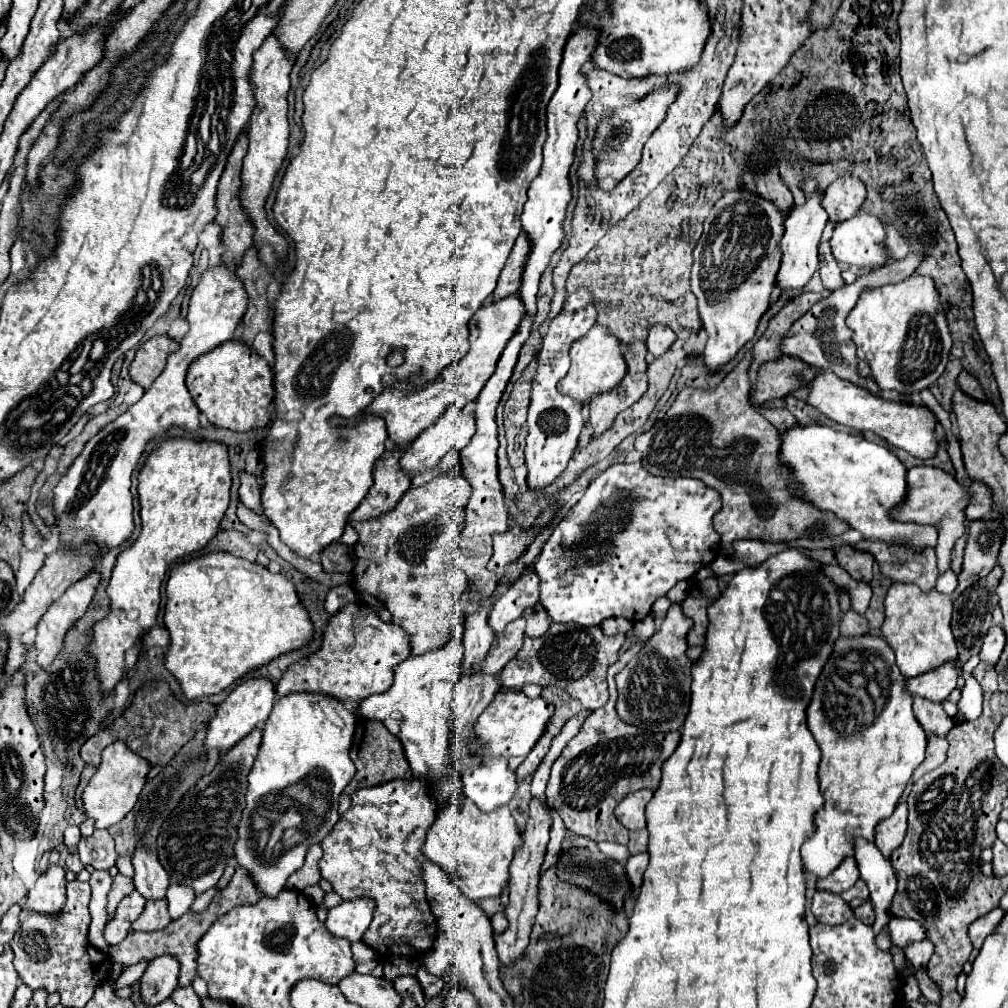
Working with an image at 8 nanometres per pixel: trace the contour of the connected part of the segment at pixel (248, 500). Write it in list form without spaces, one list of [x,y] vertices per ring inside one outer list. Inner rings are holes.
[[[245,470],[239,472],[239,498],[241,502],[251,508],[251,510],[259,510],[263,514],[263,508],[261,508],[261,494],[259,494],[259,488],[257,488],[257,480],[255,476],[247,474]]]

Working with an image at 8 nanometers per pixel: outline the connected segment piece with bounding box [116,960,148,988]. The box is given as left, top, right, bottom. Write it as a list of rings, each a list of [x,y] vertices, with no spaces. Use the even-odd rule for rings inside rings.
[[[142,960],[137,964],[127,967],[123,972],[123,974],[117,980],[116,988],[122,988],[131,985],[133,984],[133,982],[139,980],[144,974],[147,966],[148,966],[148,962]]]

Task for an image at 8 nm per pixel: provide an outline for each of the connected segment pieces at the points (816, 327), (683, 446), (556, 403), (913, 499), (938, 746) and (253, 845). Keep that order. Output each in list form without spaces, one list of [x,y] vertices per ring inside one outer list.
[[[907,254],[903,260],[897,260],[897,262],[889,262],[885,264],[883,268],[877,268],[873,272],[867,272],[863,276],[859,276],[853,284],[849,286],[843,286],[839,290],[835,290],[835,294],[831,292],[827,298],[823,298],[819,304],[815,304],[811,308],[811,312],[807,312],[807,316],[799,318],[793,326],[791,326],[791,332],[785,336],[783,340],[783,354],[789,354],[789,356],[797,356],[801,358],[803,362],[815,366],[815,368],[821,368],[821,370],[833,370],[833,374],[837,374],[839,378],[845,378],[845,380],[853,380],[855,384],[867,388],[869,392],[875,392],[875,394],[881,394],[879,386],[871,380],[871,378],[859,378],[857,376],[857,360],[855,360],[855,344],[851,340],[853,332],[851,328],[847,328],[845,324],[845,318],[847,314],[855,308],[859,296],[863,290],[873,290],[873,288],[881,288],[885,284],[895,284],[895,282],[901,282],[905,278],[909,278],[913,274],[913,270],[917,268],[919,260],[921,260],[923,254]]]
[[[751,352],[715,390],[681,390],[665,416],[635,440],[635,448],[643,454],[643,466],[655,476],[697,478],[721,494],[723,508],[713,524],[727,552],[731,552],[731,542],[745,538],[763,542],[799,538],[815,522],[825,524],[833,536],[843,534],[849,528],[847,522],[791,496],[791,472],[781,462],[781,436],[749,402],[749,364]]]
[[[579,290],[571,294],[563,306],[563,310],[551,320],[549,332],[541,340],[539,348],[539,370],[533,382],[531,392],[531,404],[529,404],[529,436],[525,446],[525,466],[529,470],[527,474],[527,486],[533,492],[539,492],[553,484],[563,470],[567,468],[569,460],[573,458],[579,442],[579,434],[583,430],[583,416],[581,416],[581,404],[577,400],[571,400],[569,396],[563,396],[557,392],[557,382],[567,374],[569,370],[569,348],[575,340],[585,336],[589,328],[595,324],[595,308],[591,302],[591,294],[587,290]]]
[[[915,466],[907,472],[907,504],[895,512],[899,520],[915,520],[917,524],[935,524],[939,528],[939,544],[937,552],[937,568],[939,574],[945,574],[951,562],[951,548],[959,536],[965,534],[965,508],[971,500],[969,486],[959,484],[955,474],[949,474],[935,466]]]
[[[931,736],[931,740],[927,740],[925,760],[923,760],[923,762],[917,766],[917,770],[913,772],[911,782],[917,782],[923,774],[927,774],[927,772],[931,772],[933,768],[937,768],[939,764],[943,764],[945,752],[947,752],[947,740],[945,740],[945,738],[935,738],[935,736]]]
[[[291,694],[275,702],[271,716],[263,728],[263,742],[259,756],[247,776],[249,788],[245,794],[245,808],[237,826],[235,860],[243,868],[263,898],[275,898],[287,886],[287,878],[305,864],[311,844],[327,838],[339,820],[337,806],[343,788],[355,776],[355,764],[349,758],[349,748],[355,734],[355,718],[349,710],[331,696],[319,694]]]

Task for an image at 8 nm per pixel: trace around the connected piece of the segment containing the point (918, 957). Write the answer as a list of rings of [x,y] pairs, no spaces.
[[[921,940],[921,942],[915,942],[909,948],[905,948],[905,956],[911,960],[911,964],[917,970],[925,970],[927,968],[927,962],[931,960],[933,952],[935,952],[935,946],[933,946],[931,940]]]

